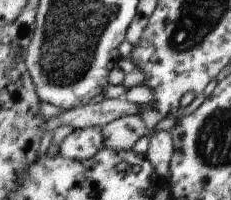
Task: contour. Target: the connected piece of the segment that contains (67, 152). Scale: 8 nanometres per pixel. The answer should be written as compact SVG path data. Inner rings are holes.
M98 126L73 130L60 144L62 157L76 161L92 159L103 149L106 149L104 127Z

